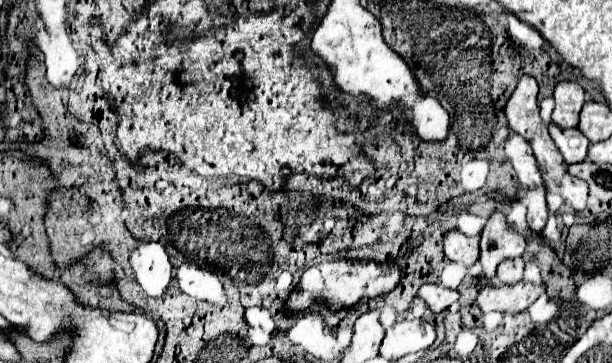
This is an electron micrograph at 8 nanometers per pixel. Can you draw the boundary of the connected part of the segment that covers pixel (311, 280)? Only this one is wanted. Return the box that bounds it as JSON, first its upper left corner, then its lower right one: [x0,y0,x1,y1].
[287,258,401,312]

